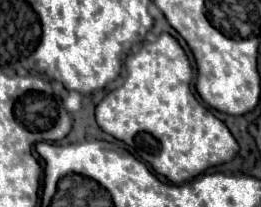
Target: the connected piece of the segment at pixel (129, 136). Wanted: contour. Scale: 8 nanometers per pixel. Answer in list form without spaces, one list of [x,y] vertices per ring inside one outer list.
[[[163,33],[159,35],[157,41],[141,45],[141,51],[127,55],[125,69],[127,69],[125,83],[103,97],[103,101],[97,105],[95,117],[99,127],[109,135],[113,135],[115,139],[123,141],[137,159],[143,159],[143,163],[149,163],[159,175],[167,177],[171,183],[185,183],[205,173],[209,167],[231,161],[237,155],[239,145],[231,135],[231,131],[227,129],[227,125],[219,121],[191,93],[193,69],[187,59],[187,53],[183,51],[183,47],[175,37],[171,37],[169,33]]]

